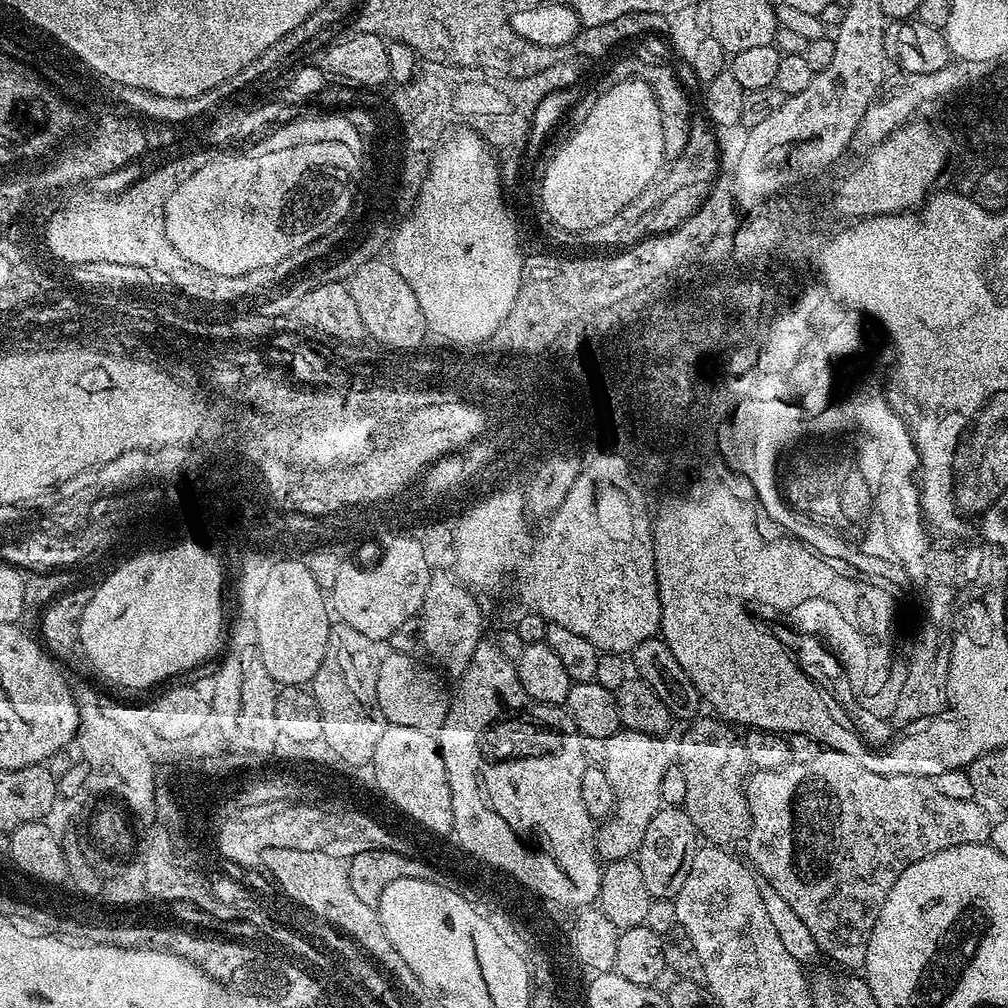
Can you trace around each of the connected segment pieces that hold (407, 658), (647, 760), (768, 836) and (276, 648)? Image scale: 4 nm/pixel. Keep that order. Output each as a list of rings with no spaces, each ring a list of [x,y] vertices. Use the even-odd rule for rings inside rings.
[[[389,651],[381,657],[378,676],[378,700],[389,725],[408,726],[423,732],[436,732],[445,724],[451,704],[441,678],[411,653]]]
[[[621,730],[606,741],[606,758],[602,767],[616,792],[616,802],[612,815],[599,825],[594,836],[596,854],[601,861],[627,860],[639,853],[646,826],[654,822],[654,814],[661,810],[660,783],[672,763],[674,744],[663,736]]]
[[[833,748],[818,754],[818,758],[813,758],[810,762],[790,763],[784,768],[775,768],[765,772],[753,771],[748,778],[748,801],[750,802],[750,814],[752,815],[752,825],[750,834],[746,841],[748,847],[747,859],[751,867],[755,869],[759,876],[766,878],[778,894],[782,894],[782,899],[789,904],[790,910],[802,918],[811,937],[817,943],[819,951],[836,964],[841,964],[844,968],[863,969],[866,962],[866,950],[870,942],[870,934],[874,930],[874,922],[878,922],[878,914],[890,898],[890,890],[894,890],[894,882],[902,874],[902,870],[910,870],[914,862],[922,862],[922,858],[930,858],[930,854],[938,854],[942,850],[950,850],[954,846],[970,846],[971,844],[987,844],[990,838],[990,830],[994,823],[994,817],[978,802],[970,800],[957,800],[949,798],[938,791],[935,779],[926,776],[911,776],[910,774],[889,774],[887,771],[879,770],[875,772],[874,767],[862,762],[857,762],[855,758],[850,758],[850,754],[842,754]]]
[[[298,566],[277,569],[276,573],[268,579],[268,589],[261,597],[258,646],[262,650],[262,662],[266,662],[266,670],[270,670],[270,678],[274,678],[277,685],[280,686],[307,685],[314,678],[314,674],[326,654],[330,608],[327,603],[320,603],[320,599],[322,599],[320,587],[317,583],[308,580],[309,572],[309,569]]]

